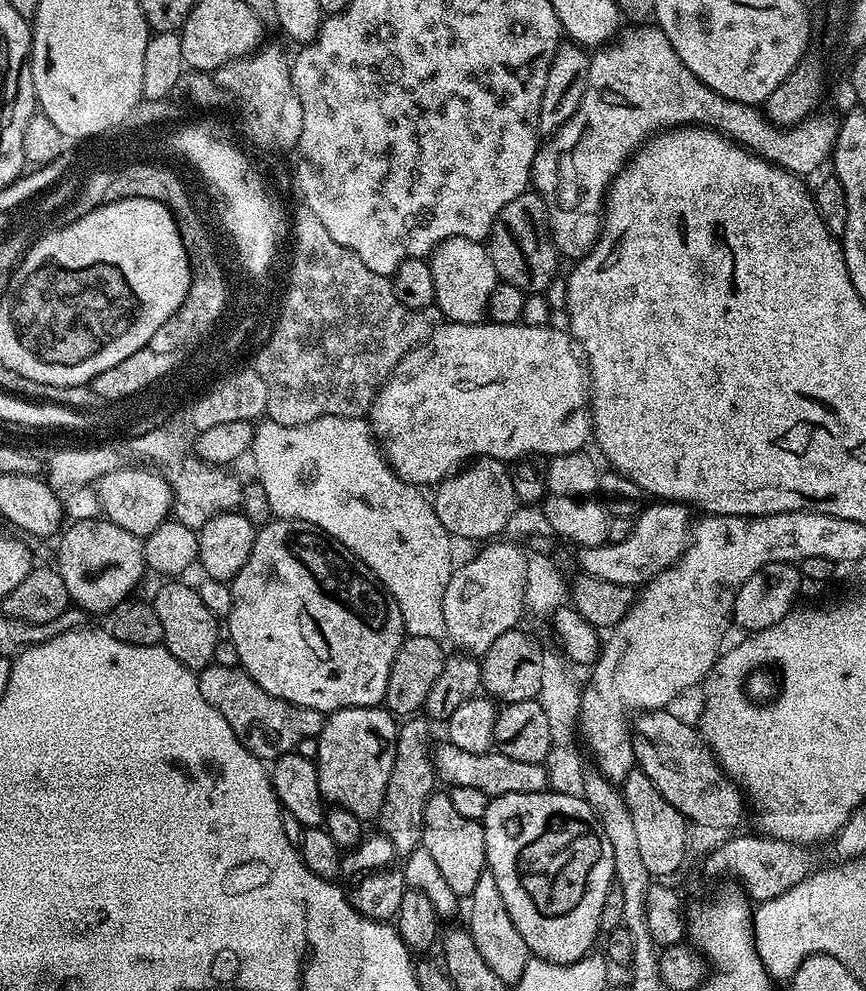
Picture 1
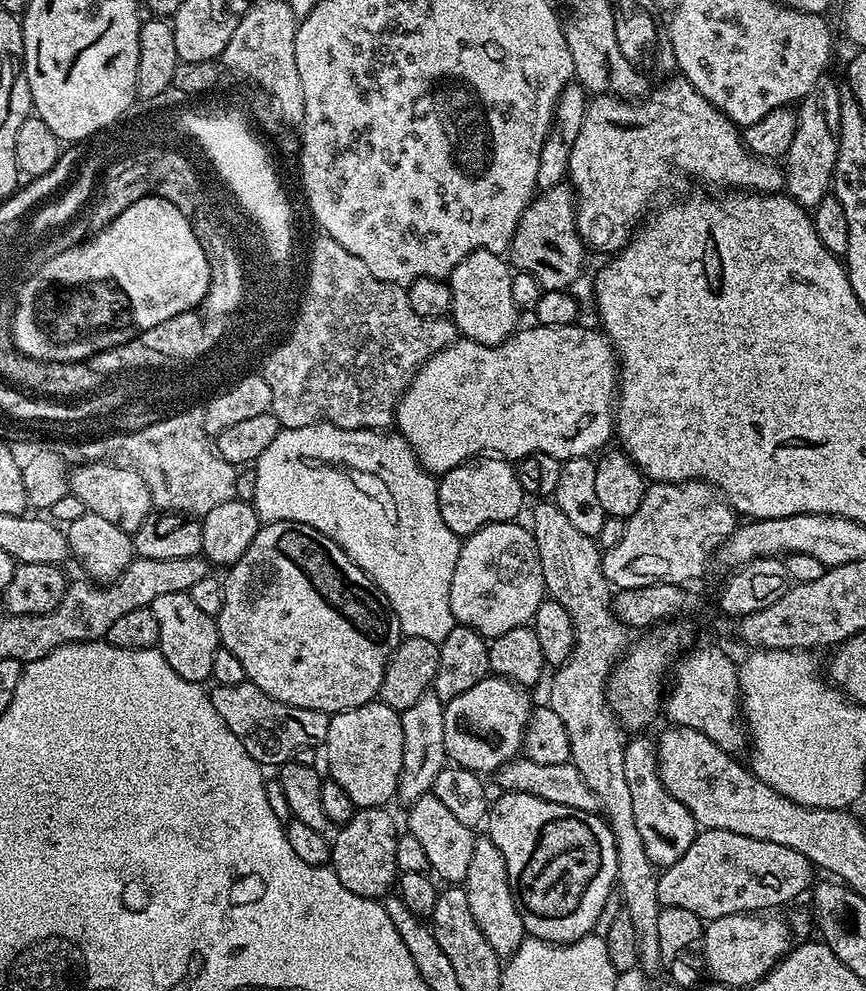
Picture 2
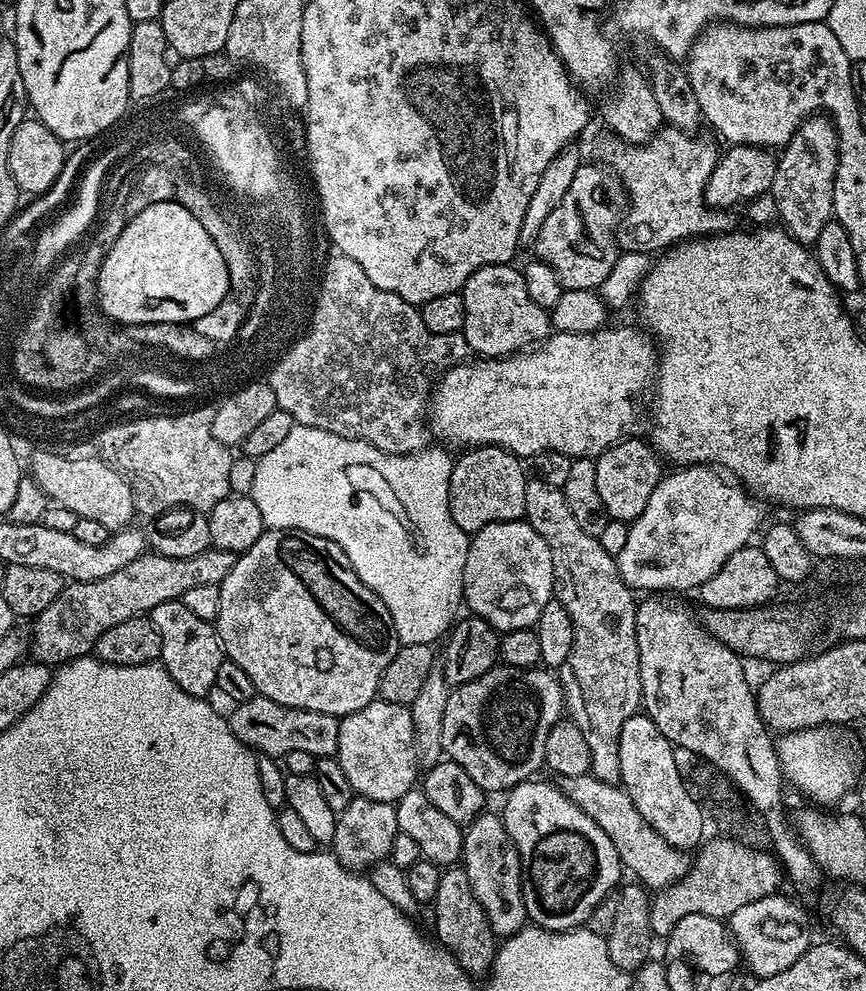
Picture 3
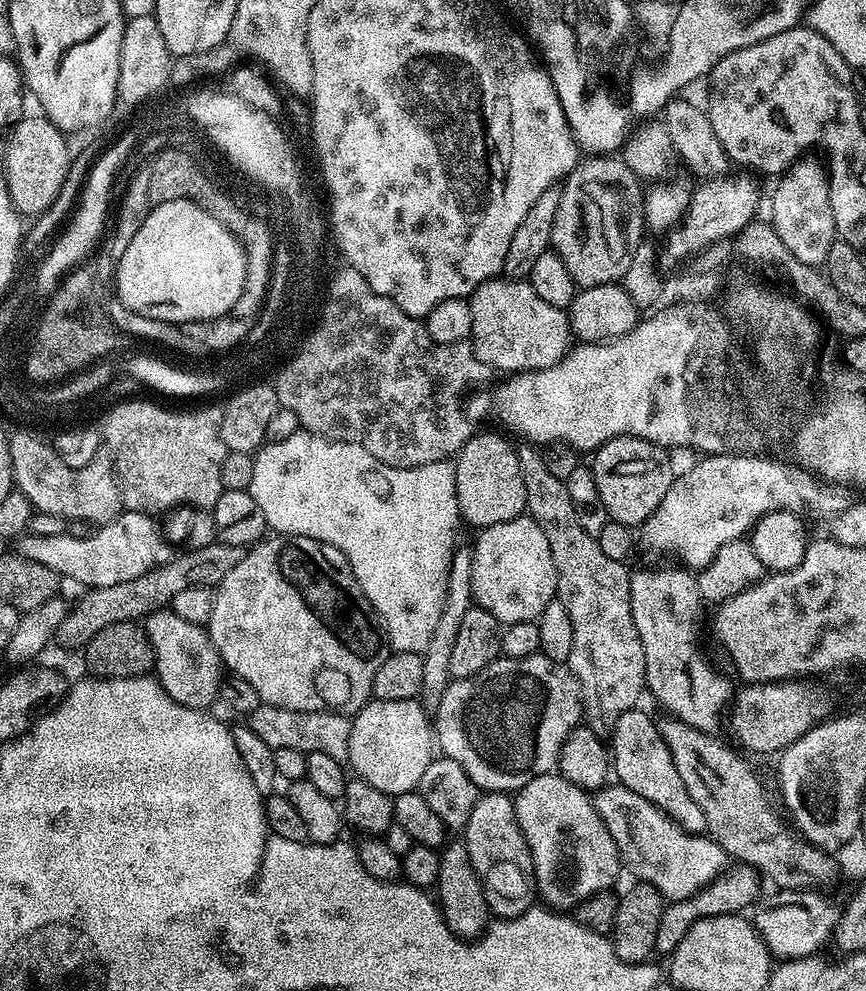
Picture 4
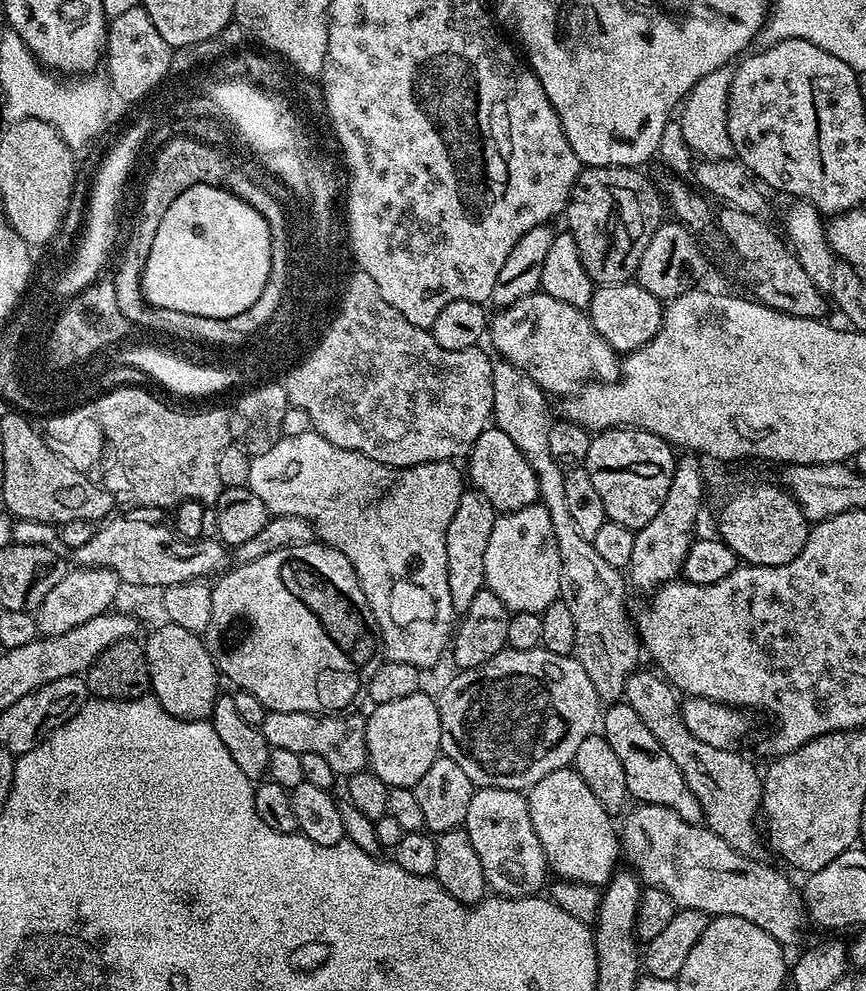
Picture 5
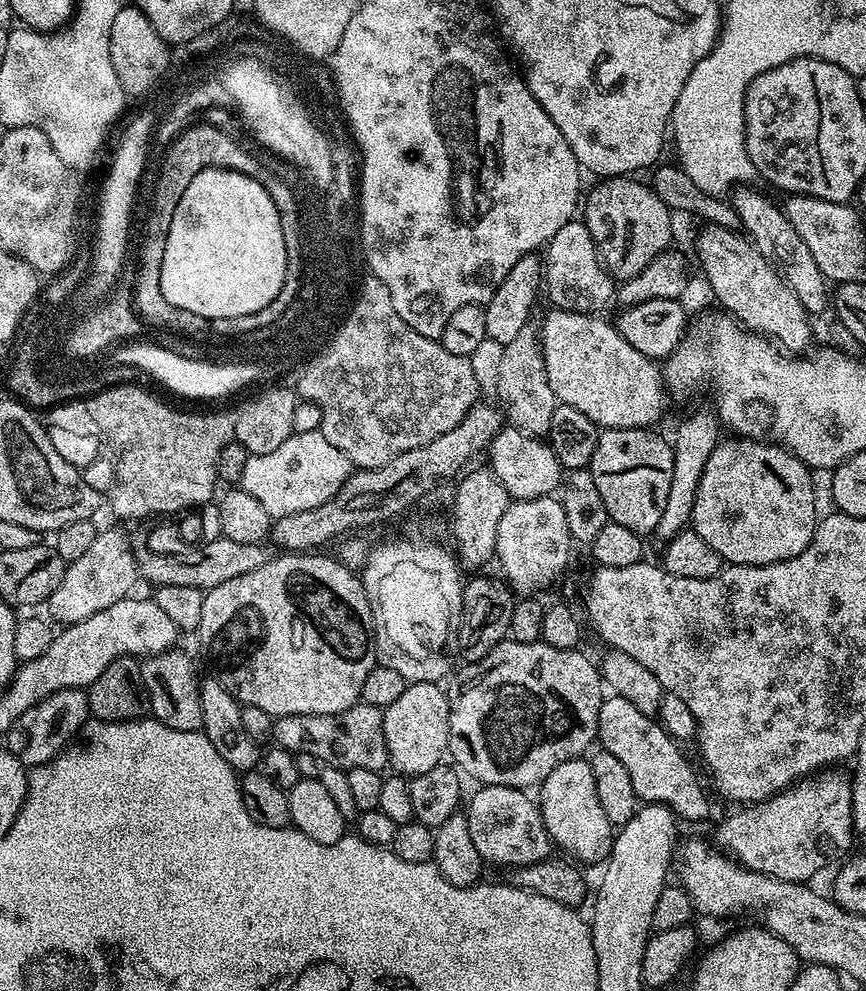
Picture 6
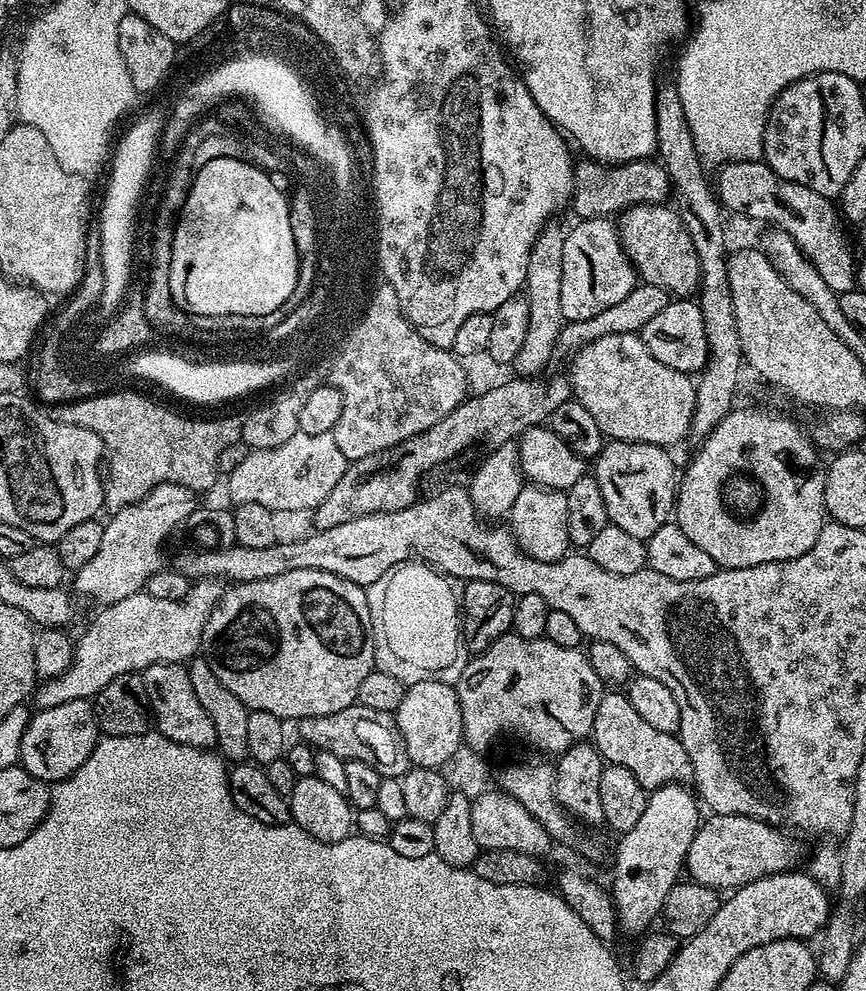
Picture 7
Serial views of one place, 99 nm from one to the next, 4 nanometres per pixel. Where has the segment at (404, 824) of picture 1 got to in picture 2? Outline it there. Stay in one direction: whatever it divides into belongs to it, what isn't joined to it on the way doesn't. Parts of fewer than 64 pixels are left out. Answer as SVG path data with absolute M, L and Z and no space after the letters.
M428 691L404 712L402 722L402 774L398 774L396 796L410 806L418 798L429 795L439 772L449 763L446 750L446 730L444 729L445 701L439 700L436 693Z

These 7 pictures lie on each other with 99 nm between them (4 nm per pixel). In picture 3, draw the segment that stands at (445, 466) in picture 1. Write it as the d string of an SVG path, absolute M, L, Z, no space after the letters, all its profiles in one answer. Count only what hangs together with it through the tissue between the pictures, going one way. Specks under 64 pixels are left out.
M612 327L586 334L556 332L531 350L454 365L440 377L432 394L431 435L448 446L492 444L521 458L535 458L542 450L558 450L573 458L595 458L610 445L635 437L650 408L650 393L658 376L658 348L647 331Z

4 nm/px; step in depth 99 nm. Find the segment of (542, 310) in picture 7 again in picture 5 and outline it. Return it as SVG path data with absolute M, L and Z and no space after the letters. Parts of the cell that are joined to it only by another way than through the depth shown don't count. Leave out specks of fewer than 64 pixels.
M496 362L492 366L492 381L494 382L494 406L492 407L492 420L502 434L507 434L510 442L522 450L522 458L530 462L534 474L538 478L538 490L540 491L539 503L543 504L544 509L550 514L550 522L554 526L554 538L558 542L558 558L560 559L560 594L559 599L570 606L570 615L574 620L574 653L576 661L590 674L590 682L594 682L594 690L600 695L601 701L616 702L623 697L624 687L628 677L637 671L642 653L642 640L634 627L634 620L628 617L628 608L624 605L624 584L626 576L621 569L608 565L594 550L591 540L582 538L574 526L574 518L570 518L570 510L566 507L566 482L564 481L565 469L560 467L560 463L550 454L550 438L548 430L550 419L546 413L540 409L540 403L546 399L543 388L538 387L531 376L523 368L516 368L507 362Z

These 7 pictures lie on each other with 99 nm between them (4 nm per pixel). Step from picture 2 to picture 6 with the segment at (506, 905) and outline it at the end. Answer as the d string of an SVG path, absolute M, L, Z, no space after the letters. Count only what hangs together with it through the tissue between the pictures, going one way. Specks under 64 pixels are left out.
M493 784L477 789L466 807L466 815L470 822L470 839L485 865L501 864L504 870L525 868L553 855L554 845L542 822L539 803L533 797L531 800L525 789Z

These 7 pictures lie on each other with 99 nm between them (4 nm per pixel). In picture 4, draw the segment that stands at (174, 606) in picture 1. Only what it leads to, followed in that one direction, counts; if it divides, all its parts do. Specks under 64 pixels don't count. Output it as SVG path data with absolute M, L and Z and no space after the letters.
M171 610L151 612L143 621L143 626L148 632L154 650L154 658L156 659L154 675L159 680L160 685L168 691L170 698L182 702L182 706L203 708L205 710L211 709L213 707L211 704L217 703L220 694L222 665L218 650L213 646L207 631L201 625L188 622L186 618L180 618L178 614L174 614Z

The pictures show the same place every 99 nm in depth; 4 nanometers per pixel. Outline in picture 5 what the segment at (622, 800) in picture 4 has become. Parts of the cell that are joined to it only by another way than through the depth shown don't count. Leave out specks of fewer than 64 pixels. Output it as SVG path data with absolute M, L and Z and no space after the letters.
M637 803L635 807L624 825L619 825L618 835L623 859L632 863L631 871L647 887L666 890L677 909L698 910L708 918L746 918L762 926L781 946L799 938L802 902L795 886L778 869L736 852L703 823L686 822L666 806Z

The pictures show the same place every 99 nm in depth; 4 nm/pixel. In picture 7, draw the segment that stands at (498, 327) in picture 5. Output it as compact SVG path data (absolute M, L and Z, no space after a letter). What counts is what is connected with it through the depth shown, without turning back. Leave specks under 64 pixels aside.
M635 332L606 334L571 357L572 390L608 440L673 446L692 431L696 386L687 372L662 366Z

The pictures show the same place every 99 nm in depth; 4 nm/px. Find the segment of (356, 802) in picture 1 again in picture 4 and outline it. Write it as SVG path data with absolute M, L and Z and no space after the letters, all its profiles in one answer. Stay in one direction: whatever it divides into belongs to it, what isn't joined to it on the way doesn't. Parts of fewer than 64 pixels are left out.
M419 699L386 702L368 701L351 717L350 750L347 763L357 777L393 798L403 792L414 792L420 779L434 759L434 724Z

